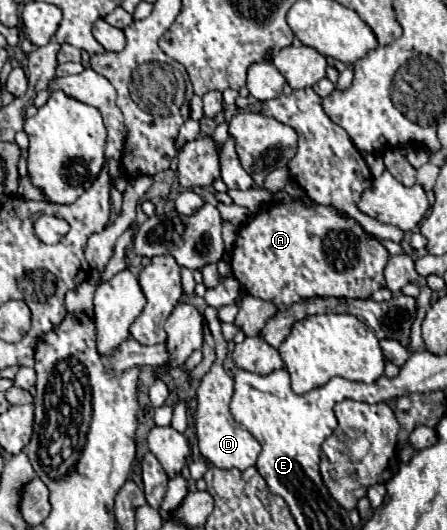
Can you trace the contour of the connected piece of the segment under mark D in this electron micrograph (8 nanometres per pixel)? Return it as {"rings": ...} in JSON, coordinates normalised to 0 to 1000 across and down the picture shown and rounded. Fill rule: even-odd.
{"rings":[[[461,577],[456,596],[465,604],[465,619],[483,642],[483,683],[474,687],[470,702],[452,713],[452,725],[443,732],[443,774],[438,774],[438,823],[443,823],[443,842],[452,860],[488,879],[488,883],[532,883],[532,887],[550,887],[559,879],[573,879],[573,864],[582,857],[582,838],[577,830],[546,811],[537,800],[528,800],[519,777],[515,777],[515,755],[519,755],[519,740],[523,740],[523,717],[501,702],[497,694],[497,679],[506,668],[506,642],[497,638],[492,626],[492,604],[488,604],[488,585],[474,577]]]}

